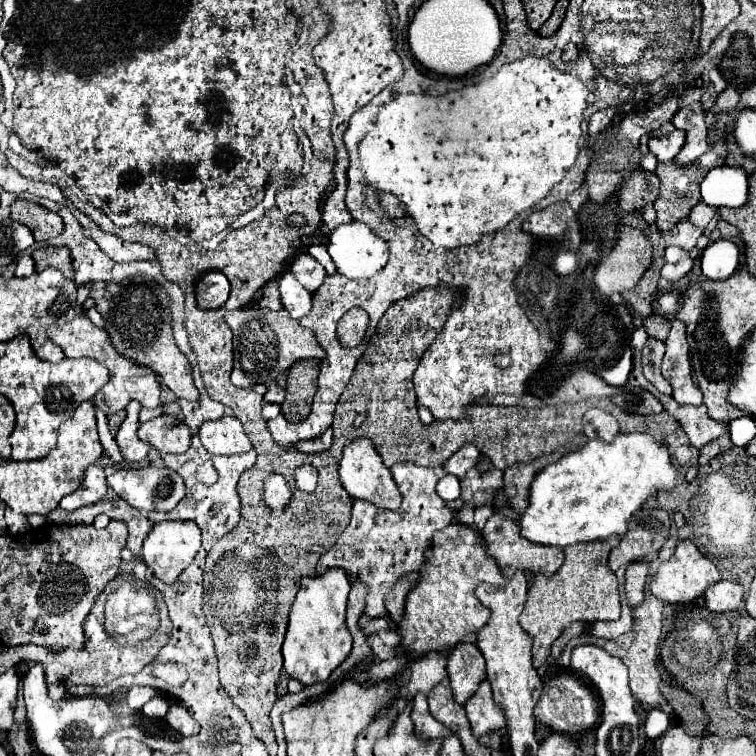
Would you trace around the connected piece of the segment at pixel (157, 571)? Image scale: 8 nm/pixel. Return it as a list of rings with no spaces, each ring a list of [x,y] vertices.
[[[169,520],[169,522],[159,522],[151,528],[143,542],[143,562],[153,570],[153,574],[165,582],[171,584],[177,580],[177,576],[193,562],[201,548],[201,530],[195,522],[191,520]]]

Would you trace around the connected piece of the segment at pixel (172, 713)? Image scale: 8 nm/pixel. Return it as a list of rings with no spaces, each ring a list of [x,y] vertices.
[[[173,704],[165,718],[167,718],[169,726],[183,736],[195,736],[201,730],[201,726],[191,718],[187,708],[183,708],[181,704]]]

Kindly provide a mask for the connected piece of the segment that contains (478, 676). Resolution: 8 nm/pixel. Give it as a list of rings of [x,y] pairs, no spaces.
[[[461,642],[447,654],[447,674],[455,700],[465,704],[485,678],[485,658],[475,644]]]

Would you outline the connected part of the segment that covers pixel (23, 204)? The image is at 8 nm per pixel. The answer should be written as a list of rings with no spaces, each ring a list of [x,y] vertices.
[[[21,198],[11,204],[11,218],[25,224],[33,232],[35,240],[49,240],[53,236],[59,236],[63,230],[63,220],[59,214],[43,208],[41,204]]]

